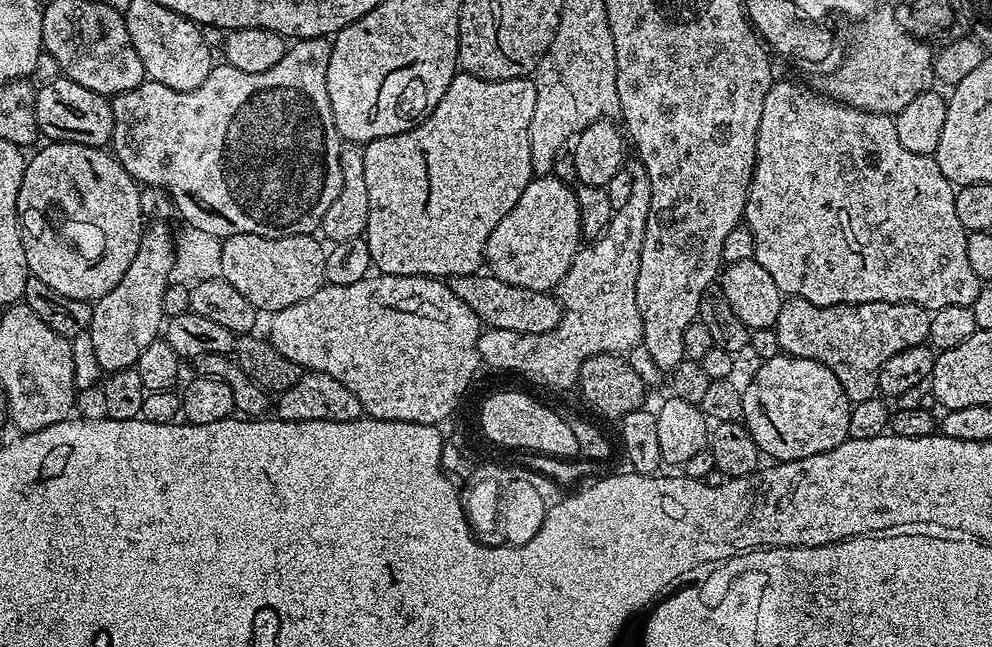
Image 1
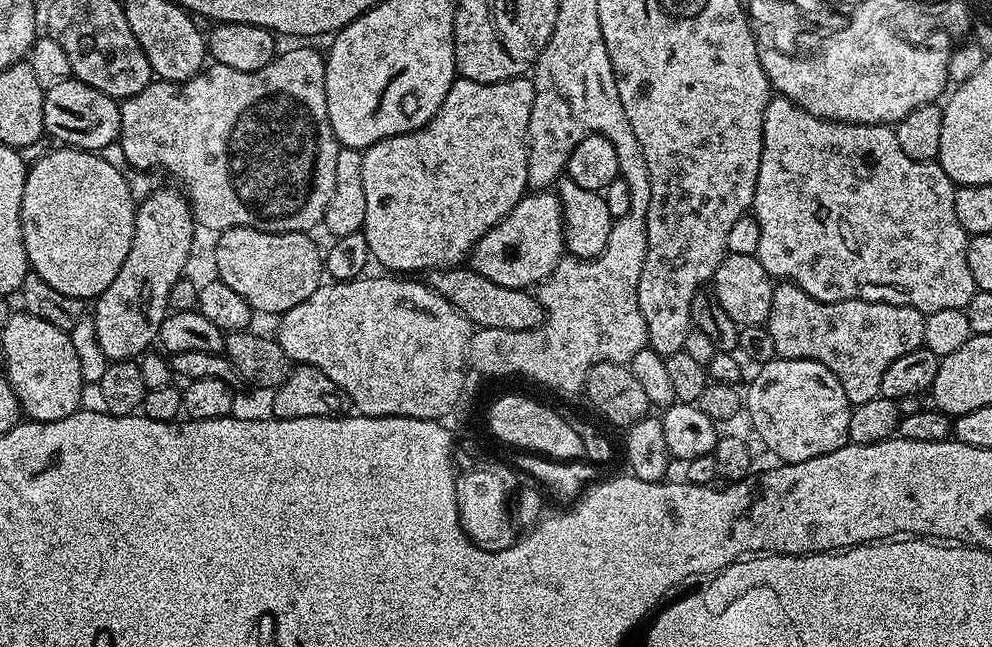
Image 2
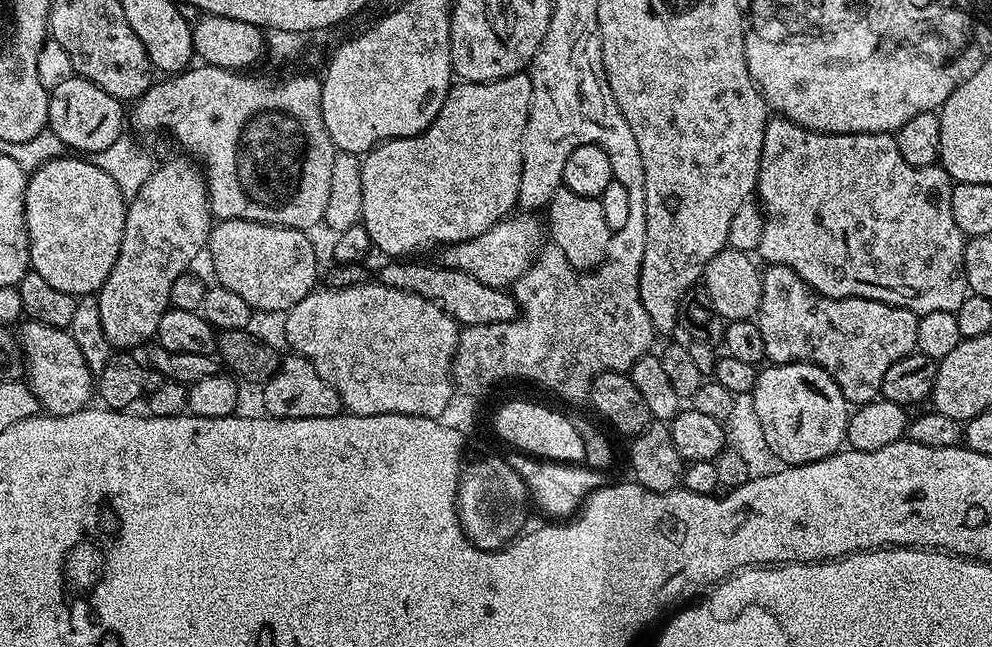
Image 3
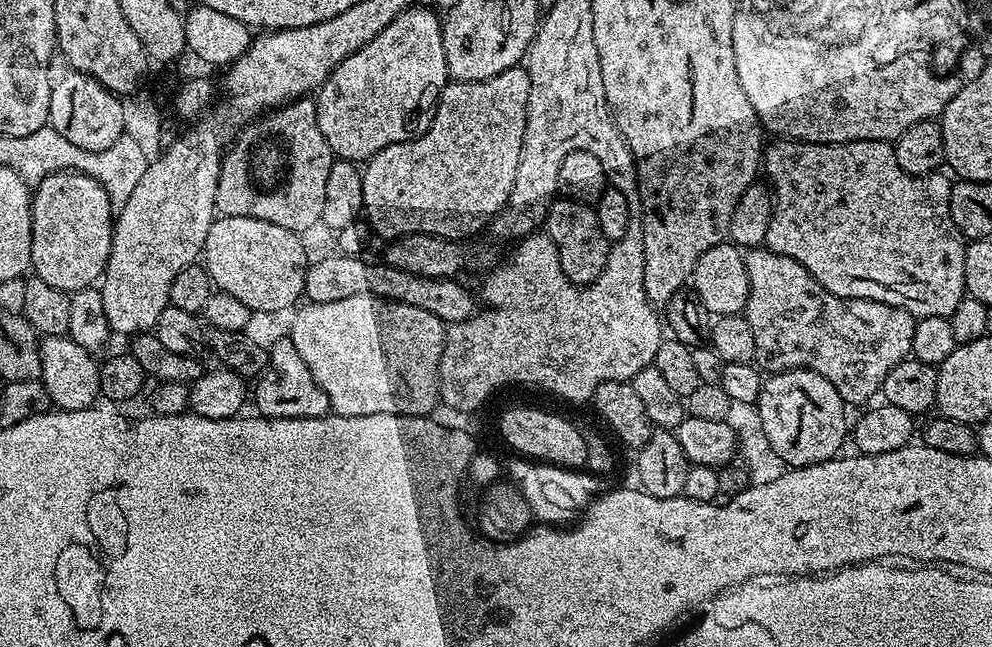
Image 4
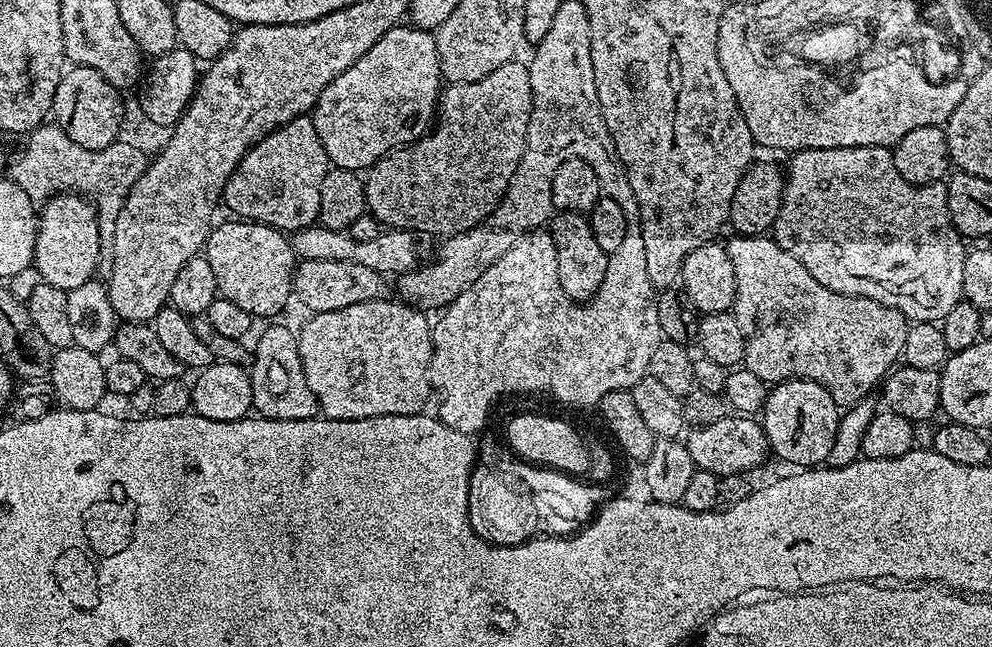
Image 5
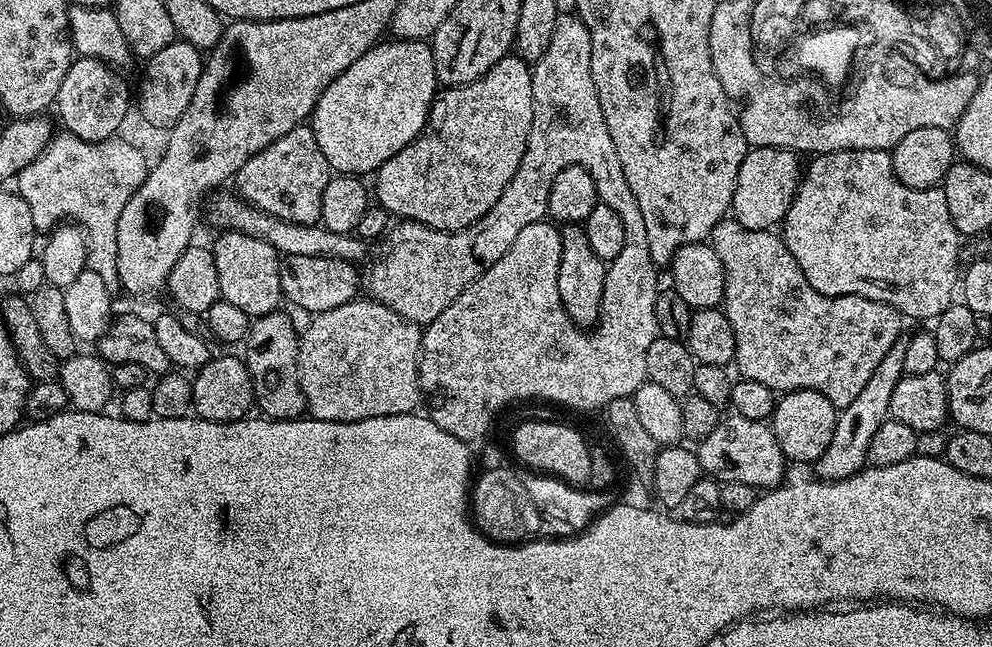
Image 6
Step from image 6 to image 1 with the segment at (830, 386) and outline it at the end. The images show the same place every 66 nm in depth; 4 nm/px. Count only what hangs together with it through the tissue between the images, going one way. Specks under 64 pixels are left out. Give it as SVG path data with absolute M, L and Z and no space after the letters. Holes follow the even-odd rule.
M793 296L785 299L775 329L781 353L813 360L826 366L826 370L830 370L830 374L834 374L834 378L842 382L842 390L846 390L848 399L853 404L857 404L871 400L877 395L878 374L882 366L886 366L886 362L894 358L894 354L902 350L910 350L927 341L930 334L930 313L928 309L917 304L891 304L890 302L814 306L814 302L806 302L800 296Z

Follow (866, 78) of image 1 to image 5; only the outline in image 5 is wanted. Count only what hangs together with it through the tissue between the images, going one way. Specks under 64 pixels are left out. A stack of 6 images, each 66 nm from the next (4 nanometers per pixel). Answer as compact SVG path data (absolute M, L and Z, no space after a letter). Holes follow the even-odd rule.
M718 28L718 62L722 62L722 70L726 73L726 78L730 81L730 88L734 90L734 98L740 107L740 113L744 115L746 126L750 126L750 134L753 140L761 149L764 148L781 148L785 154L793 152L801 152L802 150L818 150L819 148L845 148L846 146L878 146L879 148L891 149L899 140L906 138L906 134L910 134L910 130L918 130L918 126L934 126L935 124L947 125L950 114L954 114L954 110L958 110L958 102L962 102L962 98L966 98L966 90L969 81L963 78L957 78L948 82L942 82L941 85L930 82L920 65L914 59L911 64L904 64L904 68L900 68L900 82L896 82L896 74L894 74L894 82L890 82L890 90L884 88L855 88L852 92L844 92L844 89L837 88L832 81L825 79L820 72L815 71L805 62L797 62L789 68L767 68L766 65L760 64L758 57L752 53L752 44L750 41L750 33L744 28Z

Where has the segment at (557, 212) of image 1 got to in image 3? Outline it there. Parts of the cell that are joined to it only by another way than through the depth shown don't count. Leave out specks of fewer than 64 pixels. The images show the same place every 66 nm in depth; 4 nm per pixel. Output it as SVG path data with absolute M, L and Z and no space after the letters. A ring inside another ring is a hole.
M520 214L524 216L509 215L507 218L499 220L494 226L490 226L490 230L486 230L482 234L478 234L478 238L470 238L463 240L457 244L445 244L439 249L440 258L438 264L441 268L449 268L450 270L462 270L462 274L470 274L474 278L478 278L478 282L486 282L486 286L494 286L495 288L507 289L522 274L526 274L526 270L536 261L536 256L540 249L546 244L546 228L543 223L536 221L537 217L532 214Z

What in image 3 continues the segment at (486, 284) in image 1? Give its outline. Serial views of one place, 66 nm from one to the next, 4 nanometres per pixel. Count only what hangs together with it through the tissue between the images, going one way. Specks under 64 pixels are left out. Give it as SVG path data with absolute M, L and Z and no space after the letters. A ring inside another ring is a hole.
M400 258L381 270L378 276L379 283L397 288L410 294L418 294L434 306L438 306L446 314L450 314L453 320L461 326L482 326L483 324L497 324L498 322L510 322L520 315L520 306L511 291L486 286L486 282L478 282L470 274L462 274L462 270L450 270L441 268L437 263L419 264L416 258Z

